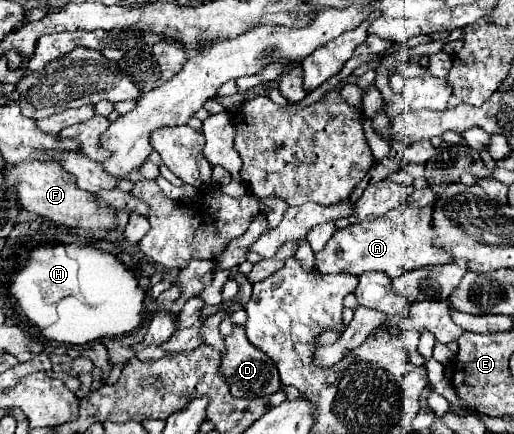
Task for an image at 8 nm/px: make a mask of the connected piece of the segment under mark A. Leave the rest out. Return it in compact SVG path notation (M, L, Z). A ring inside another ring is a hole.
M430 188L414 190L398 204L398 208L386 212L382 218L364 220L342 230L336 230L322 252L316 254L316 270L322 274L350 272L360 276L362 272L384 272L390 278L398 278L408 270L424 266L442 266L454 262L452 254L434 246L436 232L432 228L432 212L436 194Z

